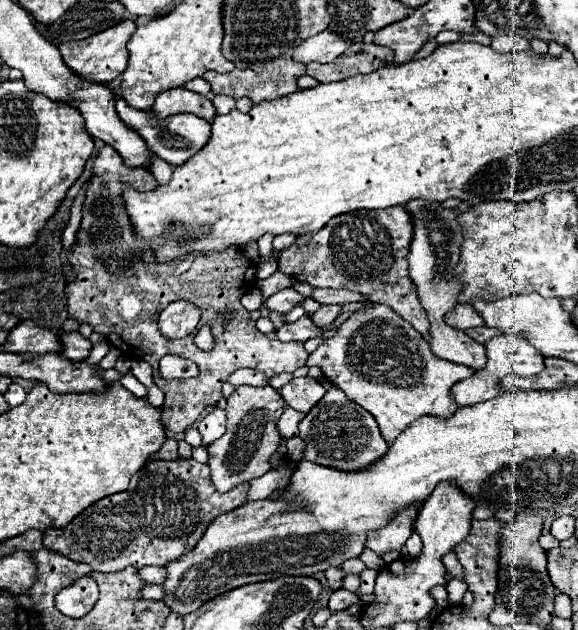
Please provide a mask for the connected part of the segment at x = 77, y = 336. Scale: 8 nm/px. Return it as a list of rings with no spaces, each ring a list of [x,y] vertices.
[[[64,332],[62,346],[64,346],[62,354],[74,362],[86,360],[92,350],[92,342],[88,338],[84,338],[80,332]]]

